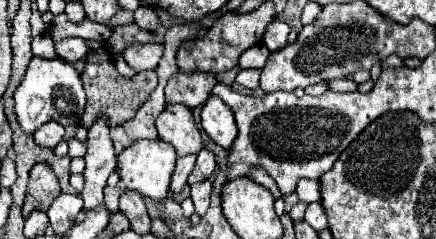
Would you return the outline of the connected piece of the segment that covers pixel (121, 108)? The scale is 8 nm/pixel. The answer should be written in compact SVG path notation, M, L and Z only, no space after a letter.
M99 48L99 50L91 52L87 56L87 64L85 64L85 70L81 76L83 76L83 86L87 92L87 106L85 106L85 114L81 118L81 126L85 126L85 128L91 128L91 120L97 116L105 116L109 126L125 124L129 120L129 116L133 116L133 112L137 112L137 108L149 98L149 92L153 92L153 88L157 86L155 70L135 74L133 78L119 76L113 62L109 60L109 48Z

